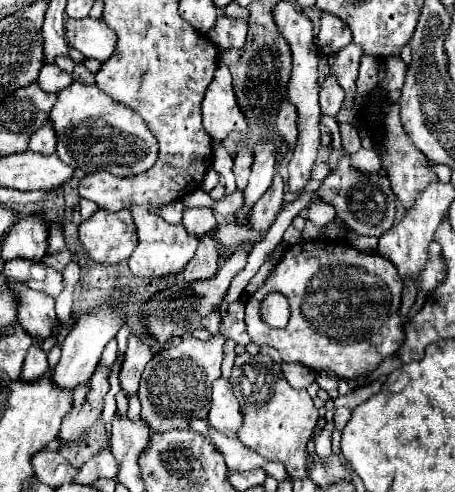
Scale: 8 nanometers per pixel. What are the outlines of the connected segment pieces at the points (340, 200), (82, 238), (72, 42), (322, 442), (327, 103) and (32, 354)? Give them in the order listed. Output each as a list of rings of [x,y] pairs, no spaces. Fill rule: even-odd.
[[[349,154],[341,158],[337,168],[323,180],[321,188],[317,190],[317,198],[331,204],[337,212],[337,218],[345,222],[347,228],[361,236],[375,236],[379,238],[393,226],[395,218],[395,196],[391,194],[387,178],[379,174],[361,174],[349,164]]]
[[[97,210],[89,220],[79,224],[79,242],[97,264],[125,262],[137,246],[133,218],[127,210]]]
[[[83,18],[83,20],[67,20],[65,22],[67,44],[79,50],[85,58],[107,60],[115,50],[115,32],[107,28],[103,20]]]
[[[328,422],[314,439],[315,452],[321,458],[327,458],[332,454],[331,436],[334,430],[334,422]]]
[[[329,76],[319,92],[319,100],[321,100],[321,114],[323,116],[337,116],[337,112],[343,106],[345,100],[345,90],[337,84],[335,76]]]
[[[33,340],[33,346],[27,352],[27,358],[25,358],[25,364],[23,364],[23,372],[21,372],[23,382],[35,382],[49,370],[47,356],[39,350],[41,342],[43,340]]]

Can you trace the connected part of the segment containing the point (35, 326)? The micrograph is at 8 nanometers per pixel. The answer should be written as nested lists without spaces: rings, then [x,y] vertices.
[[[11,282],[11,288],[17,290],[23,298],[19,308],[19,324],[31,338],[51,338],[59,336],[59,322],[55,314],[55,300],[45,292],[35,292],[21,282]]]

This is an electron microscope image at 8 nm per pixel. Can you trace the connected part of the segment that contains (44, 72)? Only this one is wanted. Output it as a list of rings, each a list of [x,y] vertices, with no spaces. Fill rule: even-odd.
[[[45,64],[39,72],[39,78],[37,78],[39,88],[45,92],[57,92],[63,86],[69,86],[71,82],[73,82],[73,76],[59,70],[55,64]]]

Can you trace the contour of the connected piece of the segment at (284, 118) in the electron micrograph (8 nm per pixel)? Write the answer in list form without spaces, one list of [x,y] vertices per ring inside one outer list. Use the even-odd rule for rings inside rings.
[[[285,100],[279,114],[277,114],[277,120],[275,120],[275,126],[277,126],[277,132],[279,136],[287,142],[289,148],[295,146],[295,140],[297,140],[297,114],[295,114],[295,108]]]

